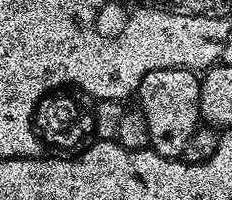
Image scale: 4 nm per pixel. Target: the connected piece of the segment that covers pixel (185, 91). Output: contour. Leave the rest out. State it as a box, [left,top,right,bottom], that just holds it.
[135,67,201,159]

